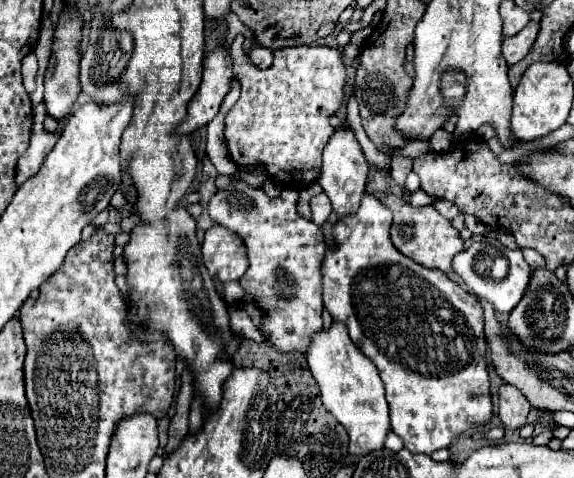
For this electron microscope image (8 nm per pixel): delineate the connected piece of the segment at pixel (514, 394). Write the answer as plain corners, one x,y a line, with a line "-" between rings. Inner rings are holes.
503,384
499,388
499,420
505,424
509,430
517,430
525,426
527,416
531,412
529,400
511,384

